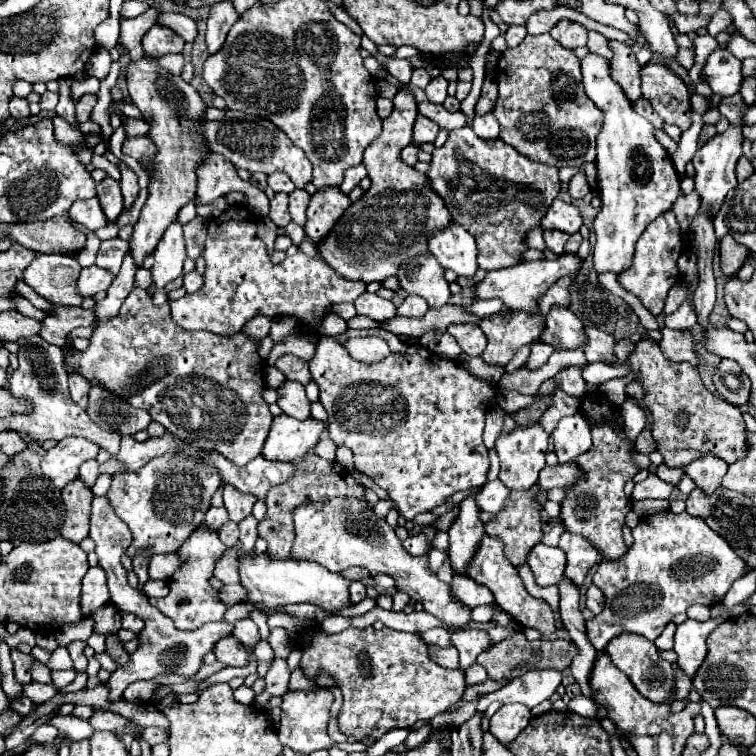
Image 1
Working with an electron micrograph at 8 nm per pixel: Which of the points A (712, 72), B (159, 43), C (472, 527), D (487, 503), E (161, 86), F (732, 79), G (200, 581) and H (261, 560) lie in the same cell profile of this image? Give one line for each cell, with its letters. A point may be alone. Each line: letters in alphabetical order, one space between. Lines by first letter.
A F
B
C
D
E
G
H

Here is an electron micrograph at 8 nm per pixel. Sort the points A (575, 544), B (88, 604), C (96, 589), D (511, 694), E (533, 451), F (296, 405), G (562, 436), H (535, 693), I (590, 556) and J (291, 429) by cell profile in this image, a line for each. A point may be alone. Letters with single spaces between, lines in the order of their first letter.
A I
B C
D H
E
F
G
J

